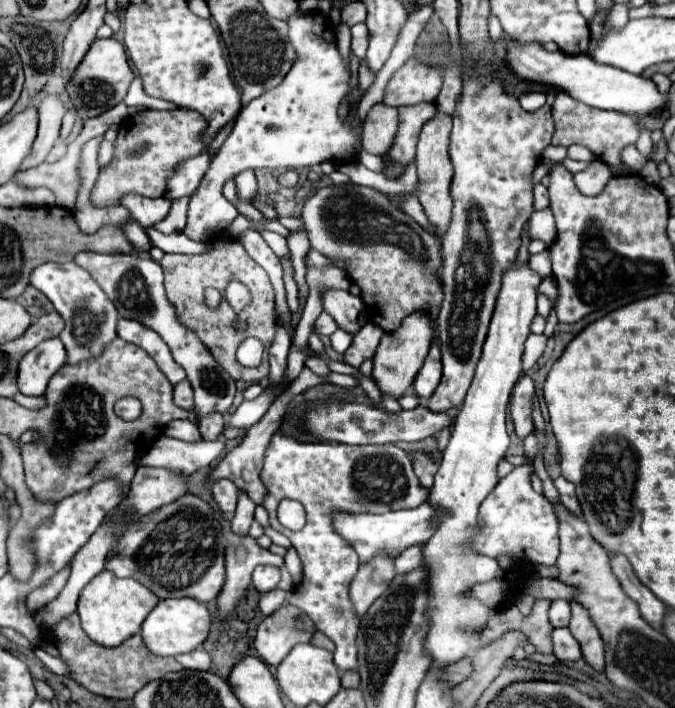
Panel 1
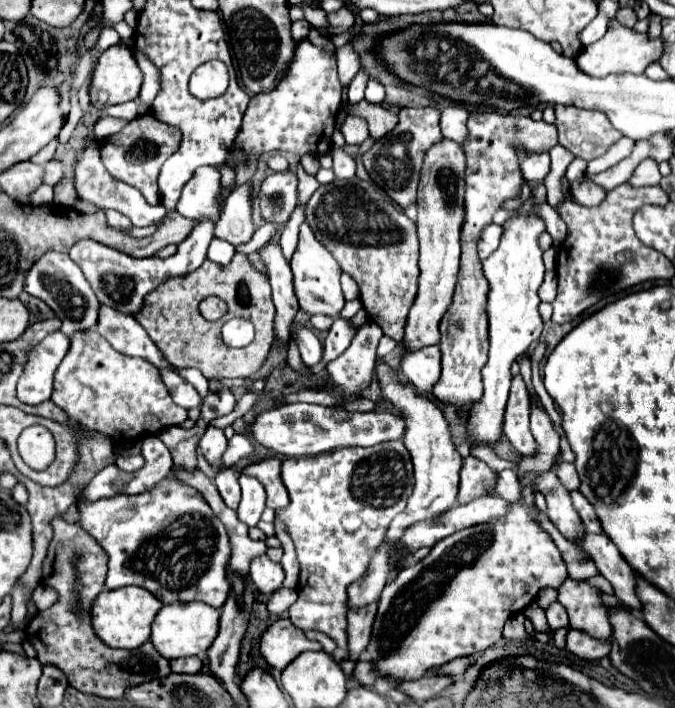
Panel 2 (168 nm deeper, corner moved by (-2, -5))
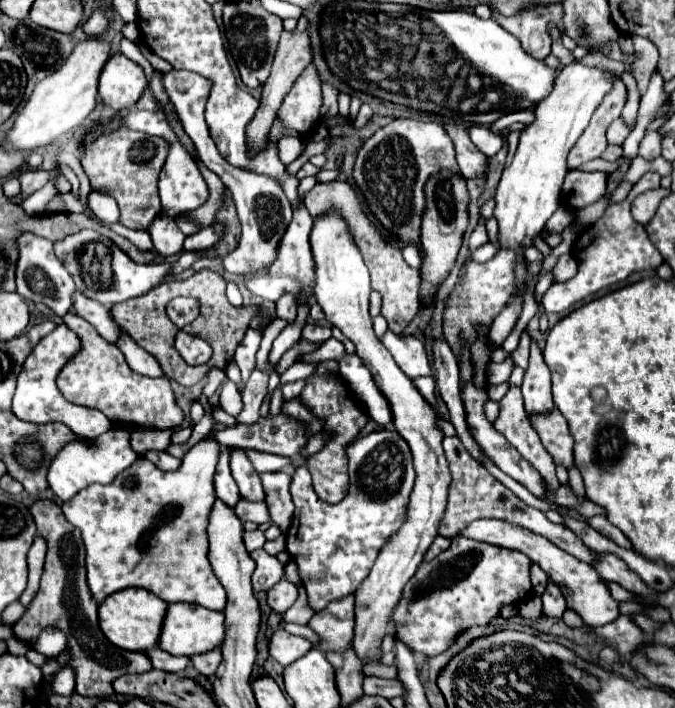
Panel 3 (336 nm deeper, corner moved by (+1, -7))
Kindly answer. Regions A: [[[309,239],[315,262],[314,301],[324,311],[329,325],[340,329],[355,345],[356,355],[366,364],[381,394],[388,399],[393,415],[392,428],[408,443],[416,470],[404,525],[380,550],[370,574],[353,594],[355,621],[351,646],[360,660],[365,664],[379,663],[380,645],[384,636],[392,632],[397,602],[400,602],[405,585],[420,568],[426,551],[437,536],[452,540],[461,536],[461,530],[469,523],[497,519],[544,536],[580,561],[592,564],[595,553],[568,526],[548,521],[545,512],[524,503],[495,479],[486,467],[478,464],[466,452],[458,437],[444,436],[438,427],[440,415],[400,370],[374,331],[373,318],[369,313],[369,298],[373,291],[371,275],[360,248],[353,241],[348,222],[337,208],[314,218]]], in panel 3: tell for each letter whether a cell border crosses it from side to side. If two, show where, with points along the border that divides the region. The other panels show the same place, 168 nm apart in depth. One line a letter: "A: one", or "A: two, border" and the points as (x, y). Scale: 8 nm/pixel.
A: two, border (445, 436), (441, 440), (441, 447), (450, 480), (443, 514), (437, 524), (438, 535)

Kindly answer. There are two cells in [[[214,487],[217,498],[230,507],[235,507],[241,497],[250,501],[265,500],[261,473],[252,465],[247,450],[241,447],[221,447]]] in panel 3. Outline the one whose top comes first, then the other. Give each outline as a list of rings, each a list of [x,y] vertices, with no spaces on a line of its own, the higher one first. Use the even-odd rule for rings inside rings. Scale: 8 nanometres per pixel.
[[[233,446],[233,448],[229,448],[229,455],[231,475],[236,481],[238,490],[240,490],[240,496],[250,501],[265,500],[261,473],[258,473],[254,465],[252,465],[247,450]]]
[[[221,447],[218,464],[214,474],[214,487],[217,498],[224,501],[224,504],[235,507],[241,496],[236,481],[234,481],[231,475],[229,458],[229,448]]]

